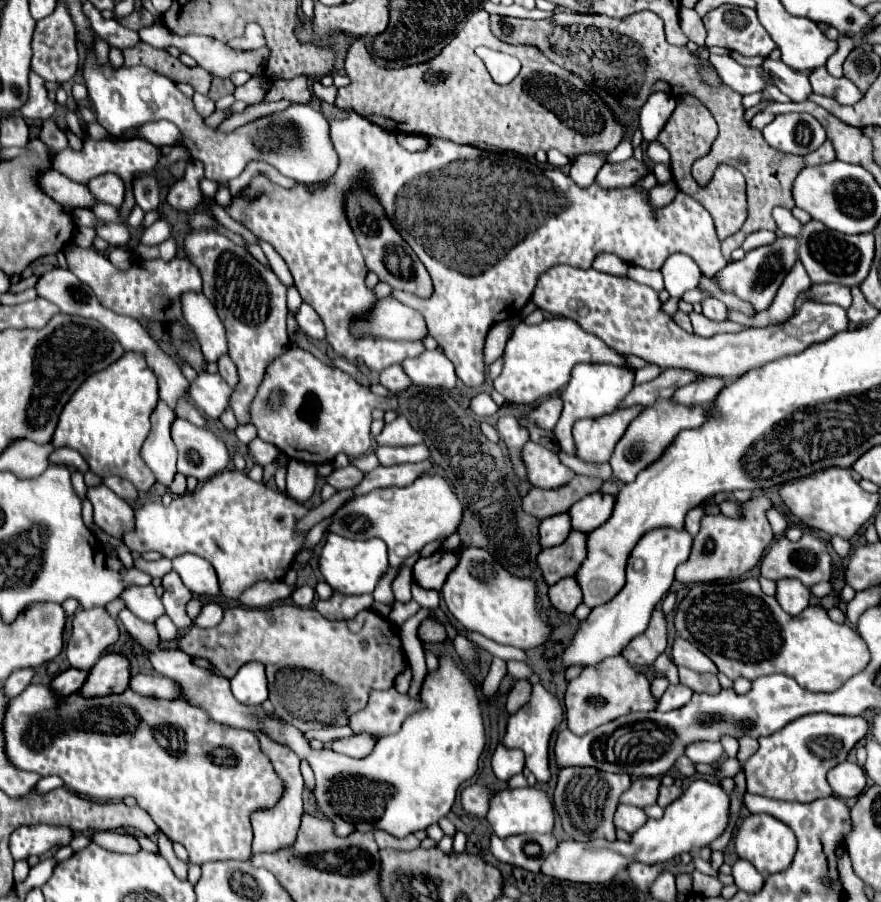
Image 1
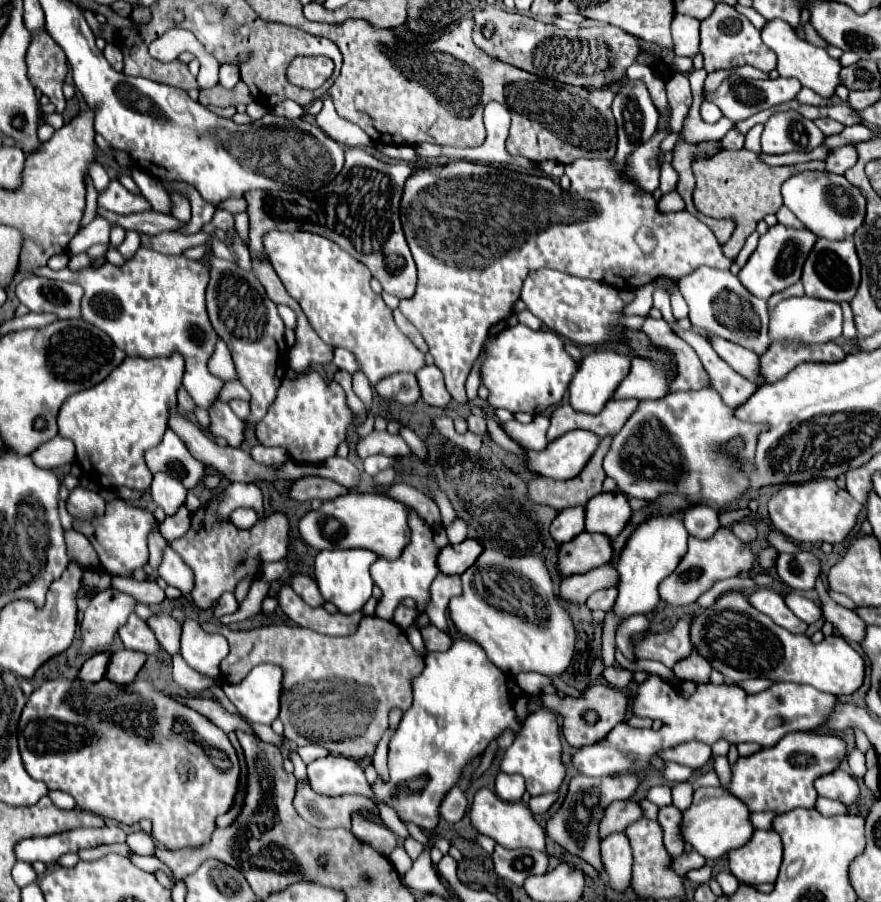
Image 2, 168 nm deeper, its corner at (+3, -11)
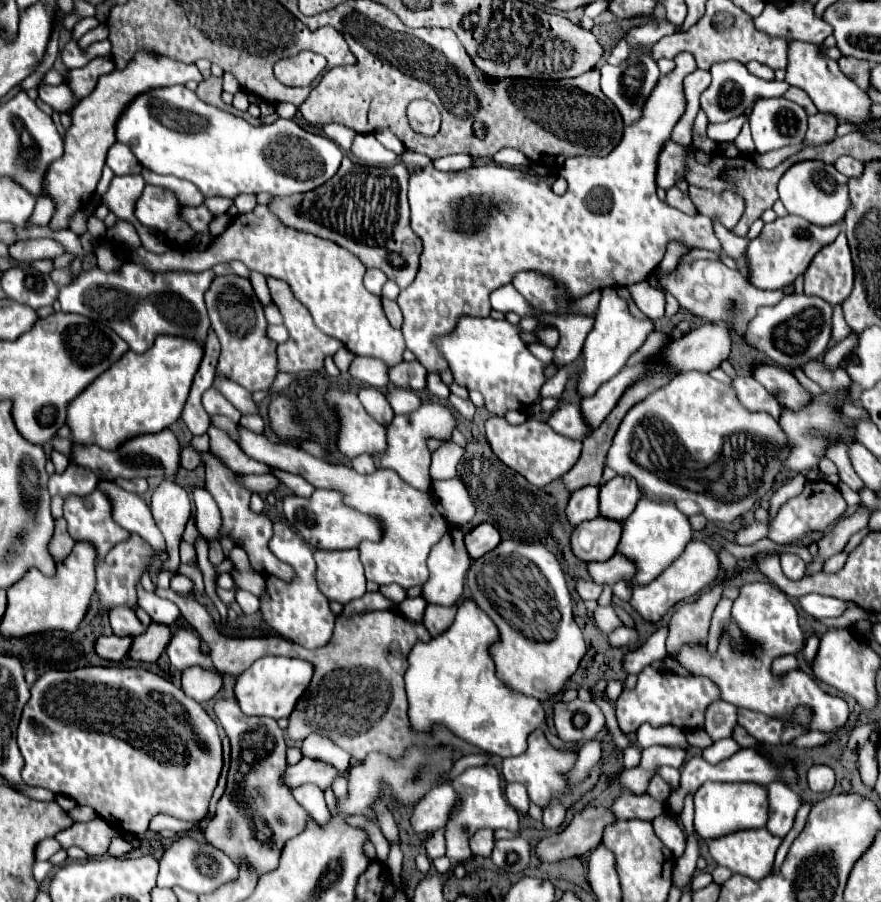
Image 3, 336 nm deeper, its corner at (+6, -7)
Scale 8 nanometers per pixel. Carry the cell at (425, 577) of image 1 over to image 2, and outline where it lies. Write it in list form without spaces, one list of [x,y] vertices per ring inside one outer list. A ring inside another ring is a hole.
[[[466,539],[458,545],[446,545],[440,549],[436,565],[440,573],[462,575],[482,553],[482,545],[476,539]]]

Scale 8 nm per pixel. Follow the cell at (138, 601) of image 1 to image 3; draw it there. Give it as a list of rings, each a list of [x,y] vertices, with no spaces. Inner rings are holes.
[[[179,629],[177,633],[173,633],[171,643],[167,645],[167,655],[171,659],[171,665],[179,671],[185,671],[189,667],[203,667],[207,671],[219,673],[211,663],[211,657],[201,651],[201,639],[195,637],[193,631]]]

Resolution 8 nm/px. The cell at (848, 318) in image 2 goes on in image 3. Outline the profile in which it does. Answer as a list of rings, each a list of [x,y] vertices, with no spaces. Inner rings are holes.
[[[839,305],[833,307],[833,329],[831,329],[831,337],[833,337],[833,341],[839,343],[839,341],[845,339],[849,333],[851,333],[851,329],[849,329],[849,325],[847,325],[845,319],[843,319],[843,311],[841,311],[841,307],[839,307]]]

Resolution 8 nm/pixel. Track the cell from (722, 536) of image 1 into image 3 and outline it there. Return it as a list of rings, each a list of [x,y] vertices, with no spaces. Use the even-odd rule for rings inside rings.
[[[691,541],[683,555],[679,555],[679,559],[675,559],[675,563],[671,563],[671,567],[667,567],[667,571],[663,571],[663,575],[659,575],[659,579],[653,579],[647,587],[631,587],[631,607],[645,619],[645,621],[659,621],[677,601],[693,597],[697,593],[701,593],[705,587],[709,587],[709,583],[713,583],[719,577],[721,569],[719,569],[719,559],[715,555],[715,551],[703,543],[703,541]]]

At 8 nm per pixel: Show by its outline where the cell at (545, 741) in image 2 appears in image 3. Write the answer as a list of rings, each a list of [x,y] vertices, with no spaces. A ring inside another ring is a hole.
[[[533,731],[529,735],[529,747],[527,747],[527,751],[523,755],[519,755],[519,757],[505,757],[503,759],[503,777],[507,779],[507,783],[523,783],[527,787],[529,799],[537,807],[541,807],[541,809],[545,809],[553,799],[561,801],[565,805],[565,809],[571,809],[573,803],[577,803],[585,793],[589,793],[597,785],[599,777],[603,775],[603,769],[601,769],[603,761],[599,761],[591,769],[591,773],[587,775],[587,779],[583,779],[581,783],[577,783],[575,789],[571,793],[567,793],[567,783],[565,783],[563,775],[573,769],[575,761],[577,761],[577,751],[555,749],[541,731]]]

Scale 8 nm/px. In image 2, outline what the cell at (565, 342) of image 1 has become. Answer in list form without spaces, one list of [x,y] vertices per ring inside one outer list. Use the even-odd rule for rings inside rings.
[[[526,325],[506,327],[498,333],[496,341],[488,343],[488,357],[482,365],[482,383],[488,387],[488,403],[498,409],[504,407],[512,413],[524,411],[540,415],[552,405],[560,403],[578,363],[566,353],[562,339],[552,331],[534,331]]]

